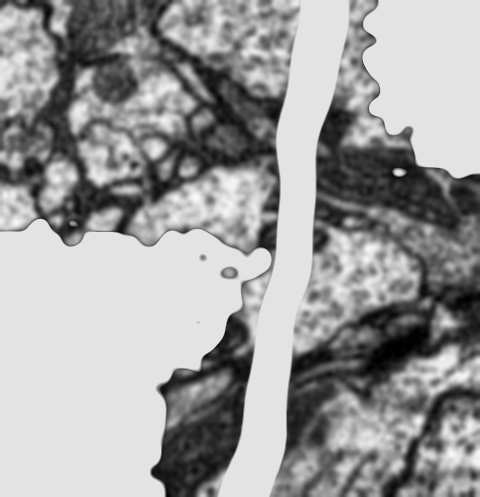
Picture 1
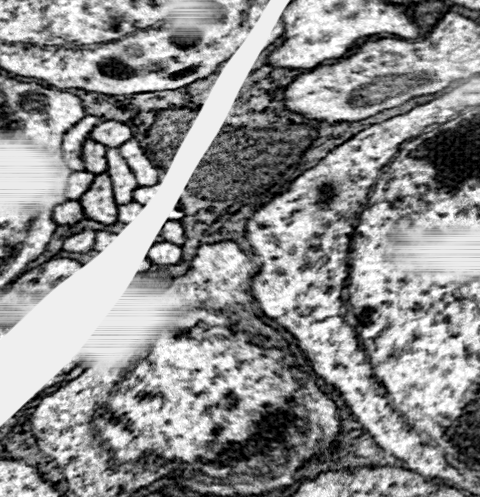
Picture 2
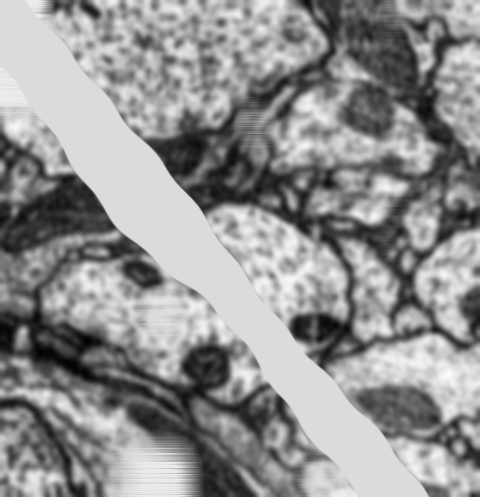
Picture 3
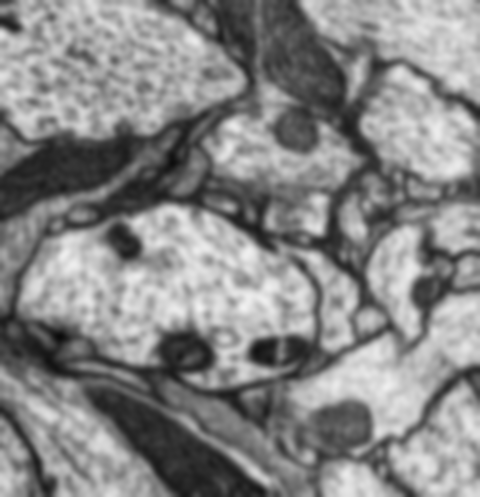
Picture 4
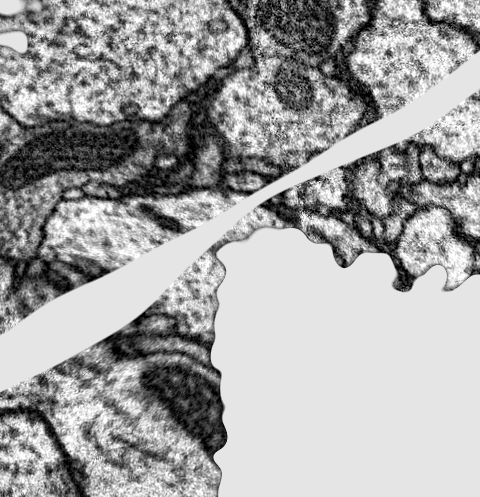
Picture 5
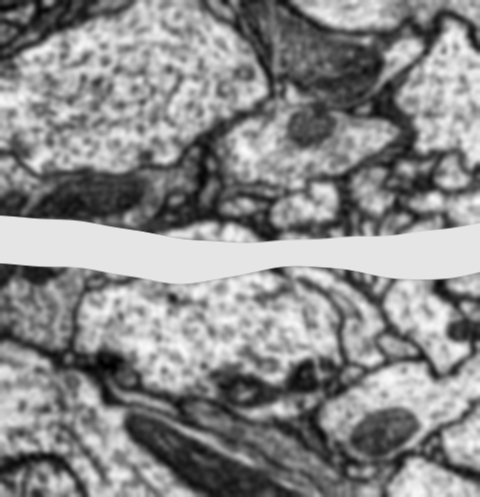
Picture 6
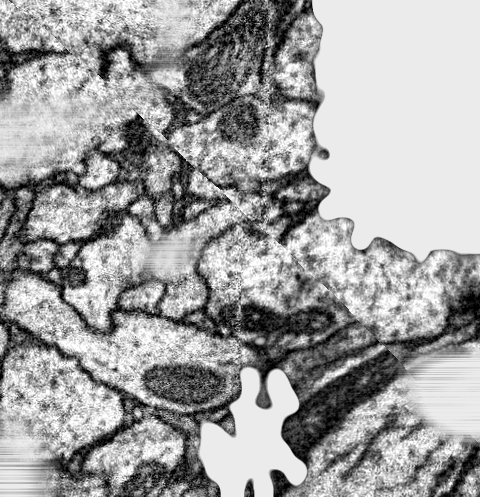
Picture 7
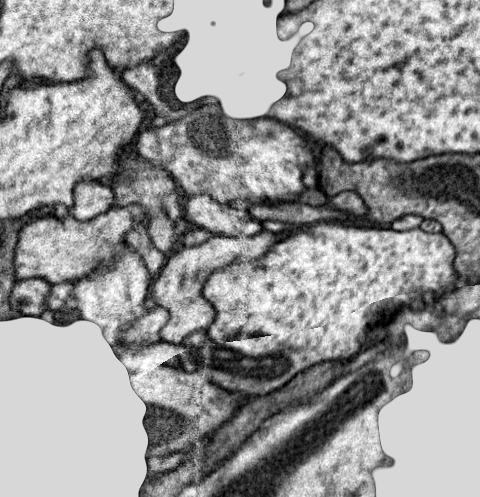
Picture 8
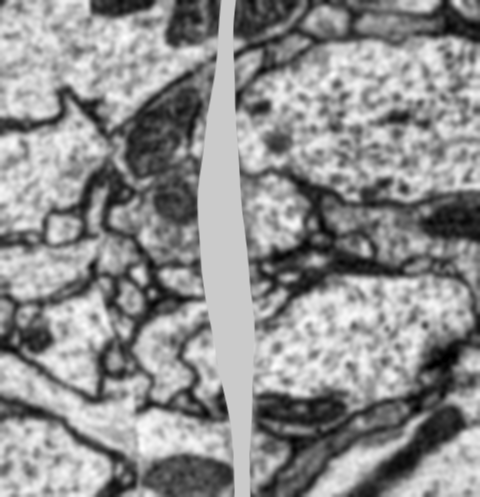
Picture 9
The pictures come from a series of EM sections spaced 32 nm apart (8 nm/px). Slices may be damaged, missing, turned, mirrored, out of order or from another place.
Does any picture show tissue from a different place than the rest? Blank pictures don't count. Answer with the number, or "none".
2

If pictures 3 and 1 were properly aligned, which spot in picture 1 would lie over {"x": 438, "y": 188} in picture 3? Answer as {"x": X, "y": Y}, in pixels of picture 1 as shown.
{"x": 57, "y": 150}

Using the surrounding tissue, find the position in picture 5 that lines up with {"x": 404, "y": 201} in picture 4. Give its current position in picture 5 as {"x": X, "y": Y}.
{"x": 422, "y": 178}

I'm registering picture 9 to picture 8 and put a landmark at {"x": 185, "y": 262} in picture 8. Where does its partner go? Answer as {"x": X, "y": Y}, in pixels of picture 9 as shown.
{"x": 159, "y": 328}

